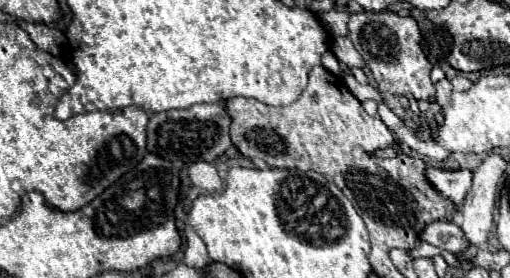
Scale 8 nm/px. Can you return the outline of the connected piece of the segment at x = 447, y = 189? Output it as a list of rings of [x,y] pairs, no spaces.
[[[426,169],[426,177],[430,185],[446,197],[456,209],[460,209],[462,199],[466,197],[470,185],[472,185],[472,173],[468,169],[464,171],[440,171],[440,169]]]

